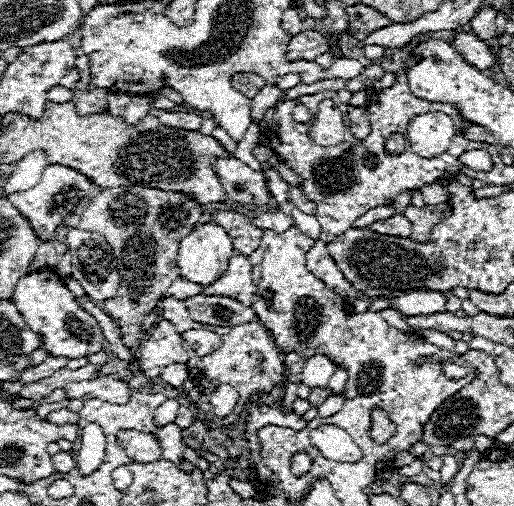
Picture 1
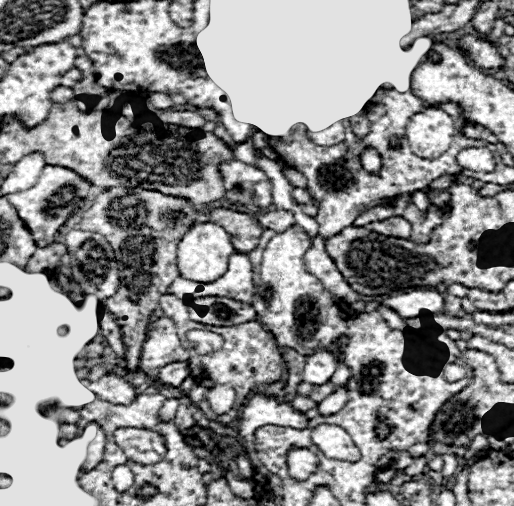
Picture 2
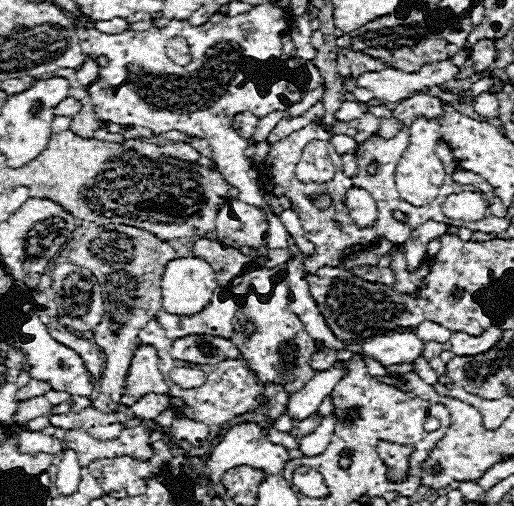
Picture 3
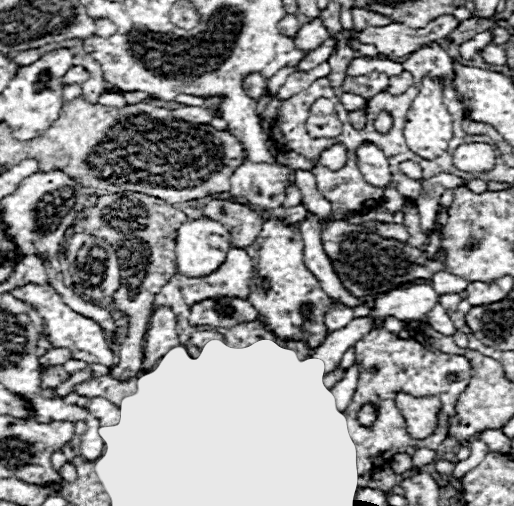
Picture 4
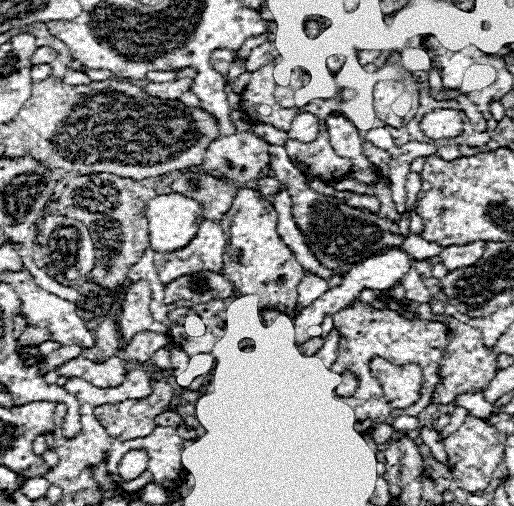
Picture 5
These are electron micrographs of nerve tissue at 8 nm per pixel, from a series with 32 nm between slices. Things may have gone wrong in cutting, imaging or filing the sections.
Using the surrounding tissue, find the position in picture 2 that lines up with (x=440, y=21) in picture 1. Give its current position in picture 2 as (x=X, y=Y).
(x=440, y=21)

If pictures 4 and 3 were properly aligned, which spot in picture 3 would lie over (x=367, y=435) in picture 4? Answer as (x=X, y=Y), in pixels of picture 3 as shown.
(x=344, y=479)

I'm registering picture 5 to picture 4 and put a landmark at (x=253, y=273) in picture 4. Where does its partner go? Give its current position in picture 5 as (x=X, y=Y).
(x=227, y=248)

